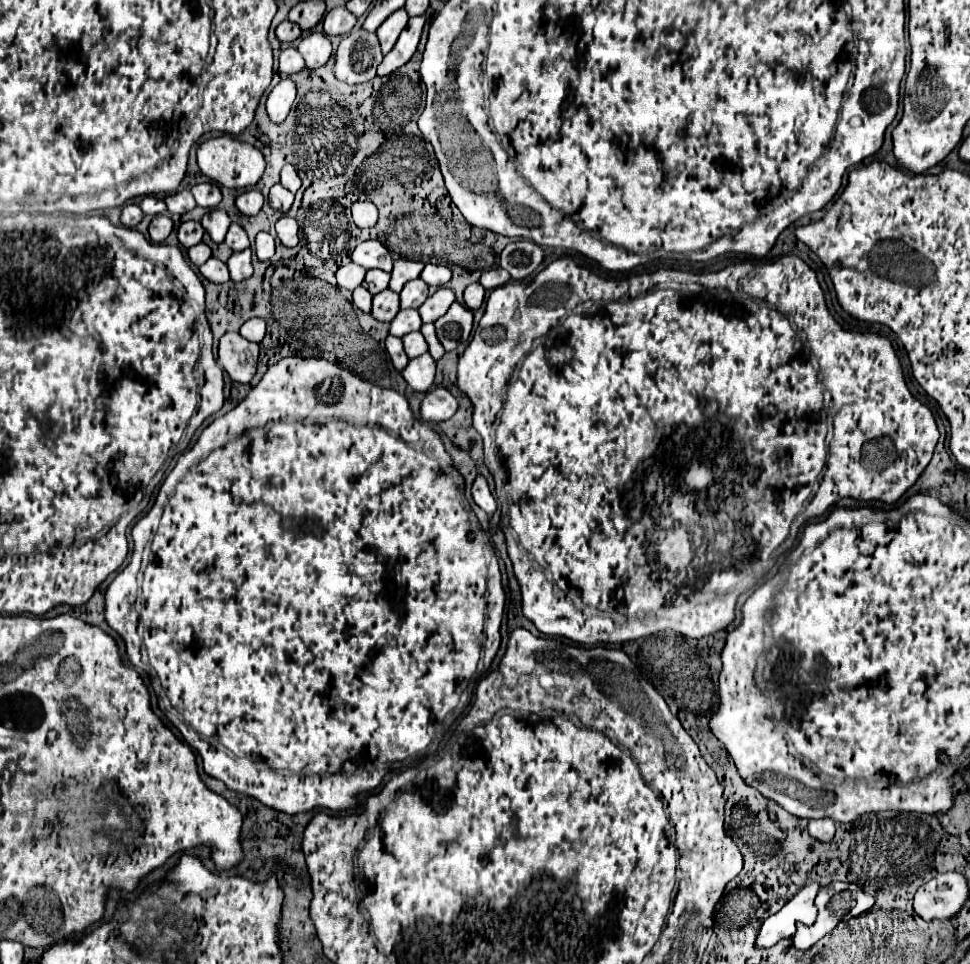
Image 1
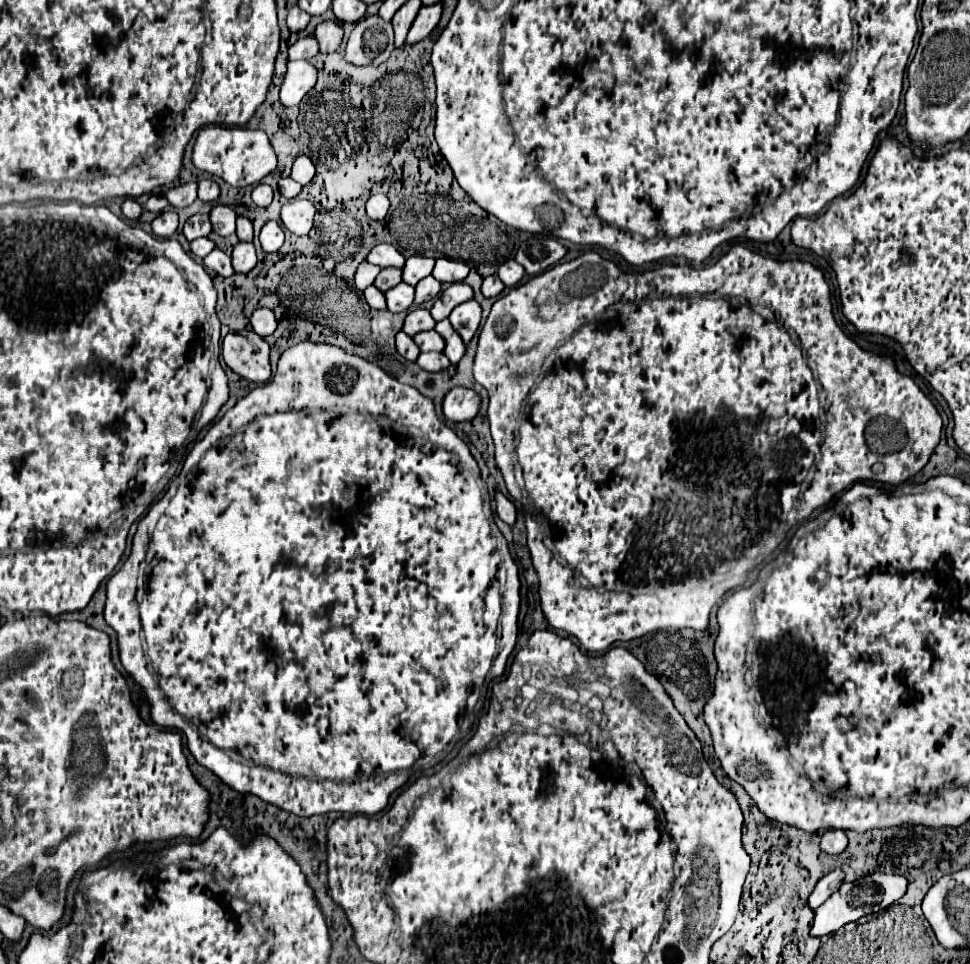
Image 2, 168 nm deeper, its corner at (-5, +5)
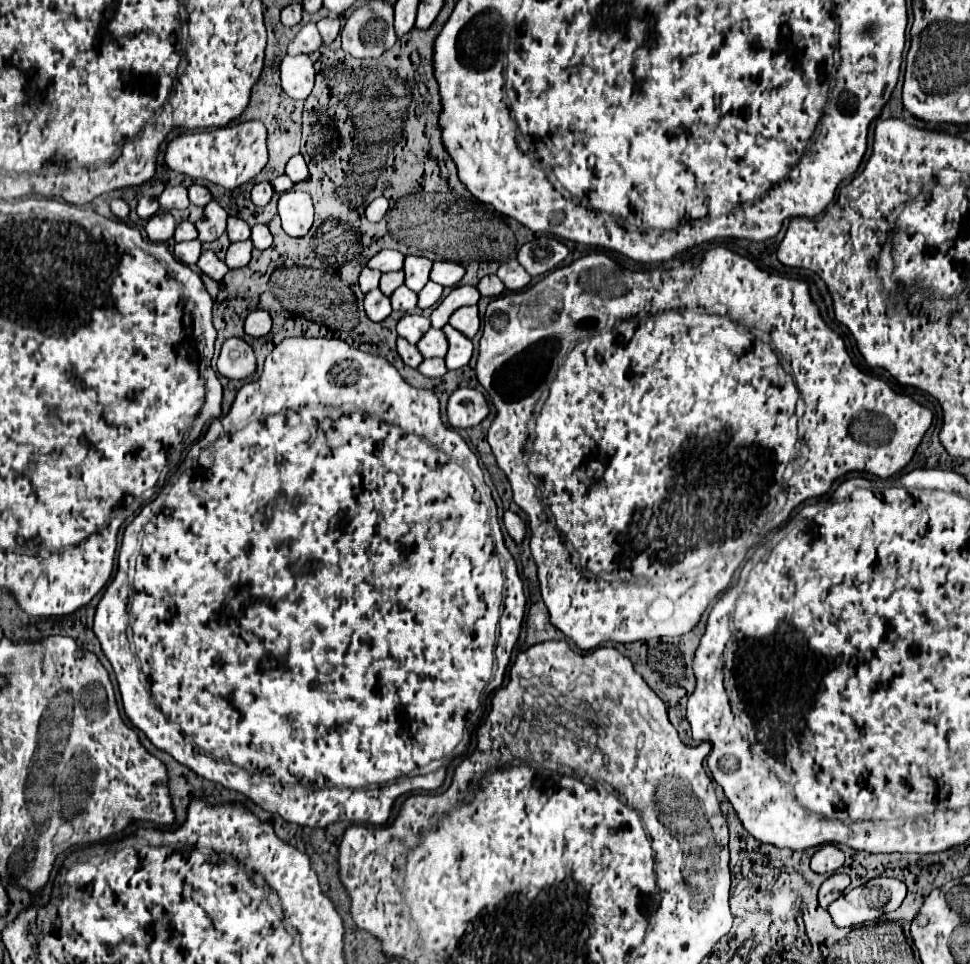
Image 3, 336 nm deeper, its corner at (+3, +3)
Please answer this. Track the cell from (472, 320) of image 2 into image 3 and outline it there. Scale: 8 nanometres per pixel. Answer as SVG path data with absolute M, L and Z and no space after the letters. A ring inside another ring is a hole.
M464 306L458 308L458 312L454 312L450 316L450 326L456 328L458 332L462 332L464 336L472 338L478 328L480 328L480 318L478 318L478 308L476 306Z

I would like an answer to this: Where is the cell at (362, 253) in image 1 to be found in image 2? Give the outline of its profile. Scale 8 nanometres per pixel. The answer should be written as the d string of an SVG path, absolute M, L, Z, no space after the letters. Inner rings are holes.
M378 244L376 248L372 248L372 252L366 258L372 264L378 264L382 268L386 266L396 266L396 268L404 268L406 258L392 246L392 244Z

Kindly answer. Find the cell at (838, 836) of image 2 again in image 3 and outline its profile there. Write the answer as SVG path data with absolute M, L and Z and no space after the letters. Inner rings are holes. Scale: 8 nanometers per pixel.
M824 844L824 846L820 846L814 852L812 862L810 862L810 868L814 872L828 872L828 874L832 874L842 864L844 864L842 850L838 846L834 846L834 844Z

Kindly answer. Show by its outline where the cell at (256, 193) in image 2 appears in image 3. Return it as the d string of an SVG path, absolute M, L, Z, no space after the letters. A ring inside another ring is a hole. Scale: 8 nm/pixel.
M260 182L260 184L254 184L250 198L256 206L266 206L270 202L272 194L274 194L274 188L270 186L270 182Z

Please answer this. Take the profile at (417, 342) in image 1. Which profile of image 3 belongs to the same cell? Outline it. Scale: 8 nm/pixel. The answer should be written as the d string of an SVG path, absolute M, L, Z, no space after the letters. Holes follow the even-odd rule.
M430 328L430 330L420 338L420 342L418 342L416 346L418 346L418 350L422 352L424 358L434 358L434 356L444 358L444 354L446 354L446 350L448 350L444 332L440 332L440 330L436 330L436 328Z

